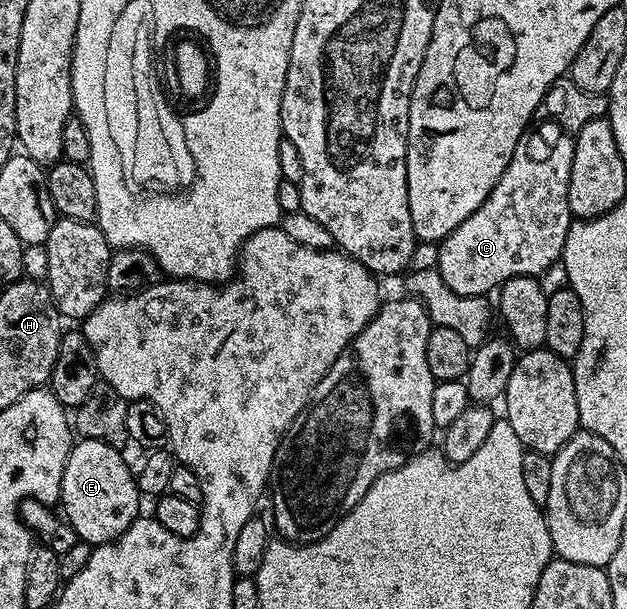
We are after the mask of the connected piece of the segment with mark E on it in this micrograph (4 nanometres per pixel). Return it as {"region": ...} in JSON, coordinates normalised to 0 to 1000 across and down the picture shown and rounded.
{"region":[[[128,721],[116,726],[99,777],[93,826],[102,831],[100,851],[120,869],[123,887],[158,895],[190,885],[225,844],[226,814],[217,798],[217,782],[191,745],[187,736],[163,724]]]}

